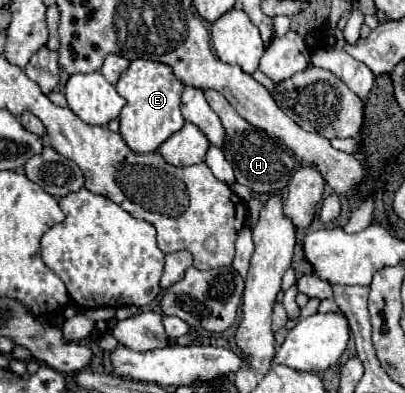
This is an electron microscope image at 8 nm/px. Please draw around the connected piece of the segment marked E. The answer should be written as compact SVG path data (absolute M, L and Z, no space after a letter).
M137 58L121 74L115 86L117 86L117 92L125 98L125 106L119 116L119 122L121 122L119 132L133 152L139 152L139 154L155 152L171 134L183 128L183 116L179 106L181 106L181 94L185 84L179 78L175 78L173 70L167 64L157 60Z

